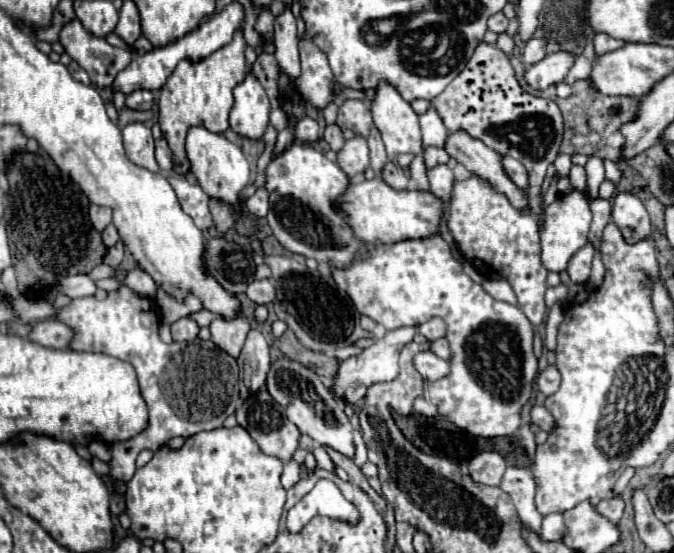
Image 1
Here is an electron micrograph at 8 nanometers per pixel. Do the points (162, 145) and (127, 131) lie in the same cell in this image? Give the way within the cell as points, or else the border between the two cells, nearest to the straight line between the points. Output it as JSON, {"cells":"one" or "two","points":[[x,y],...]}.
{"cells":"two","points":[[155,140],[155,155],[159,167],[161,168],[161,172]]}

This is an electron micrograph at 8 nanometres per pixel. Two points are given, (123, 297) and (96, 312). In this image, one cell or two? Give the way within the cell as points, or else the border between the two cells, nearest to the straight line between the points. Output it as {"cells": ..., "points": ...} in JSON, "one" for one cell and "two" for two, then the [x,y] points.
{"cells":"one","points":[[109,304]]}

